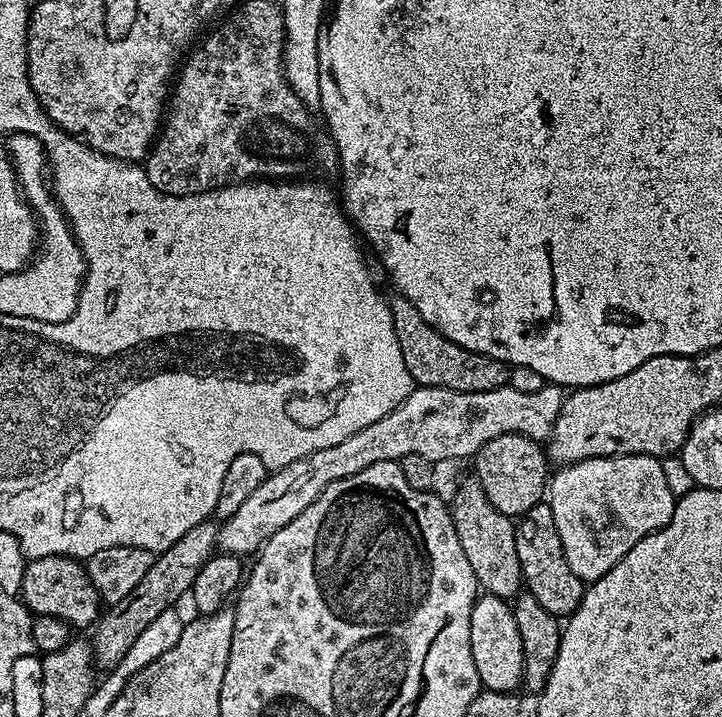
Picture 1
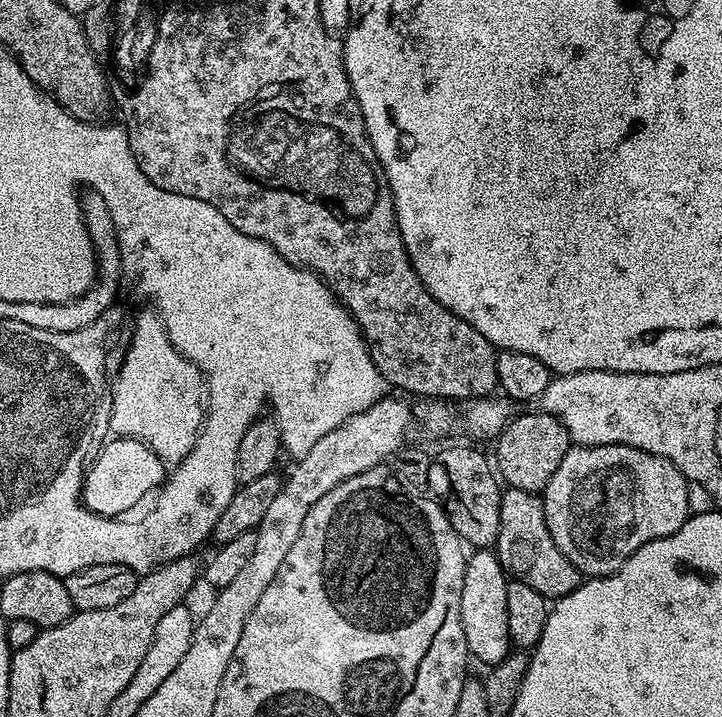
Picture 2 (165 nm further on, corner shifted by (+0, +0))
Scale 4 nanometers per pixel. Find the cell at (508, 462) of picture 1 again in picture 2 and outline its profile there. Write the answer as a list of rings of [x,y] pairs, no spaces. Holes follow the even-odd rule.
[[[543,410],[535,411],[513,415],[499,436],[495,437],[494,468],[507,487],[540,494],[550,482],[554,470],[558,470],[562,458],[566,458],[570,441],[568,427],[557,416]]]

